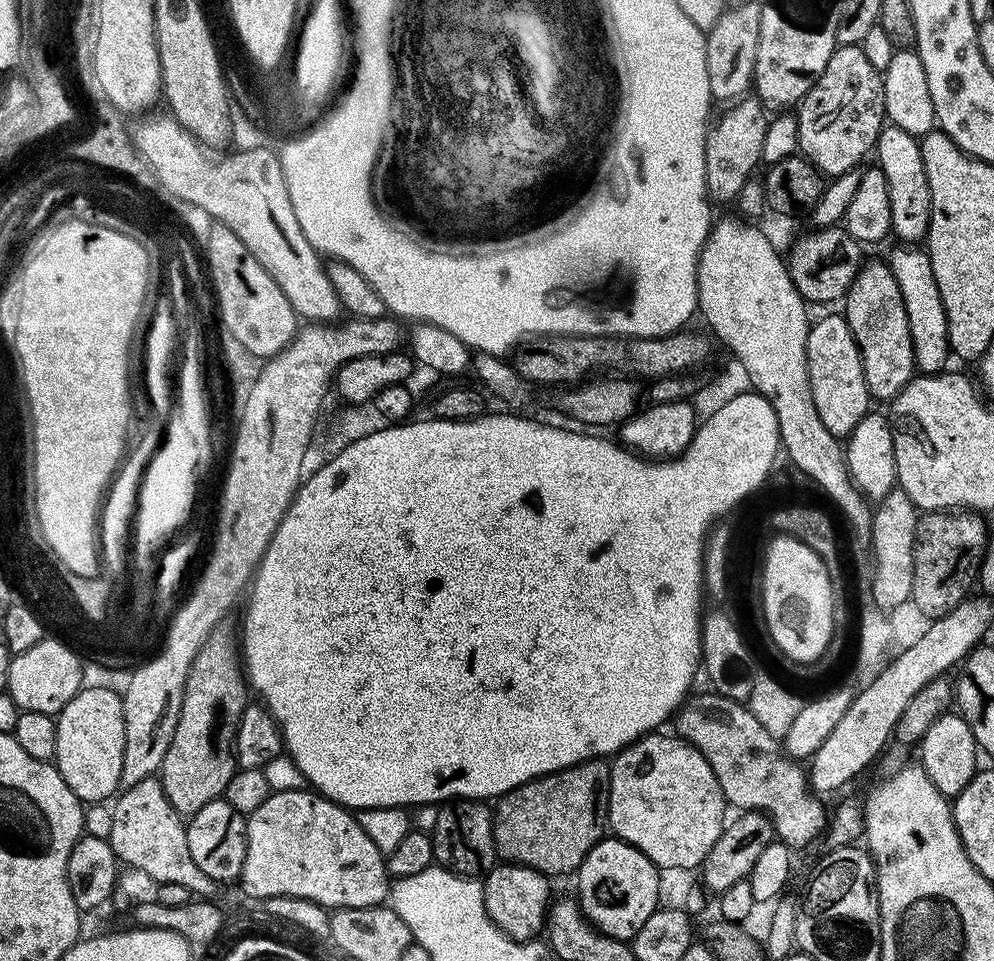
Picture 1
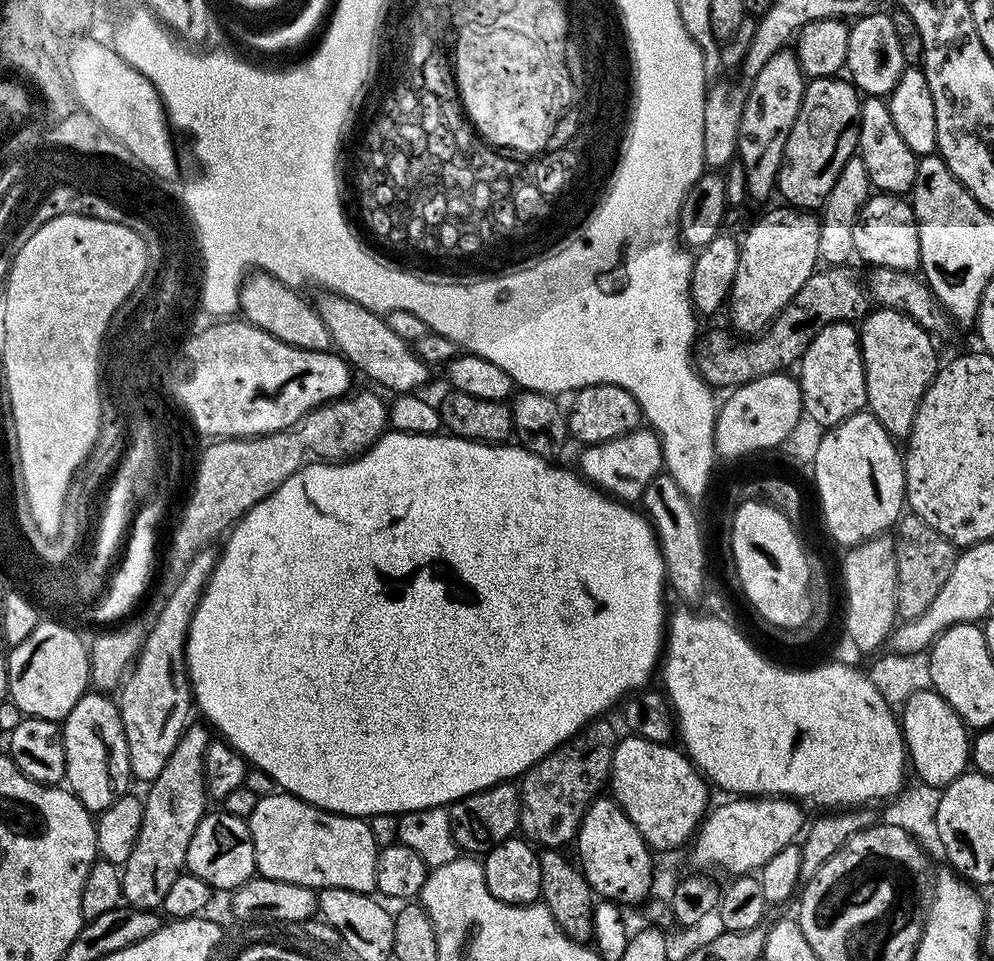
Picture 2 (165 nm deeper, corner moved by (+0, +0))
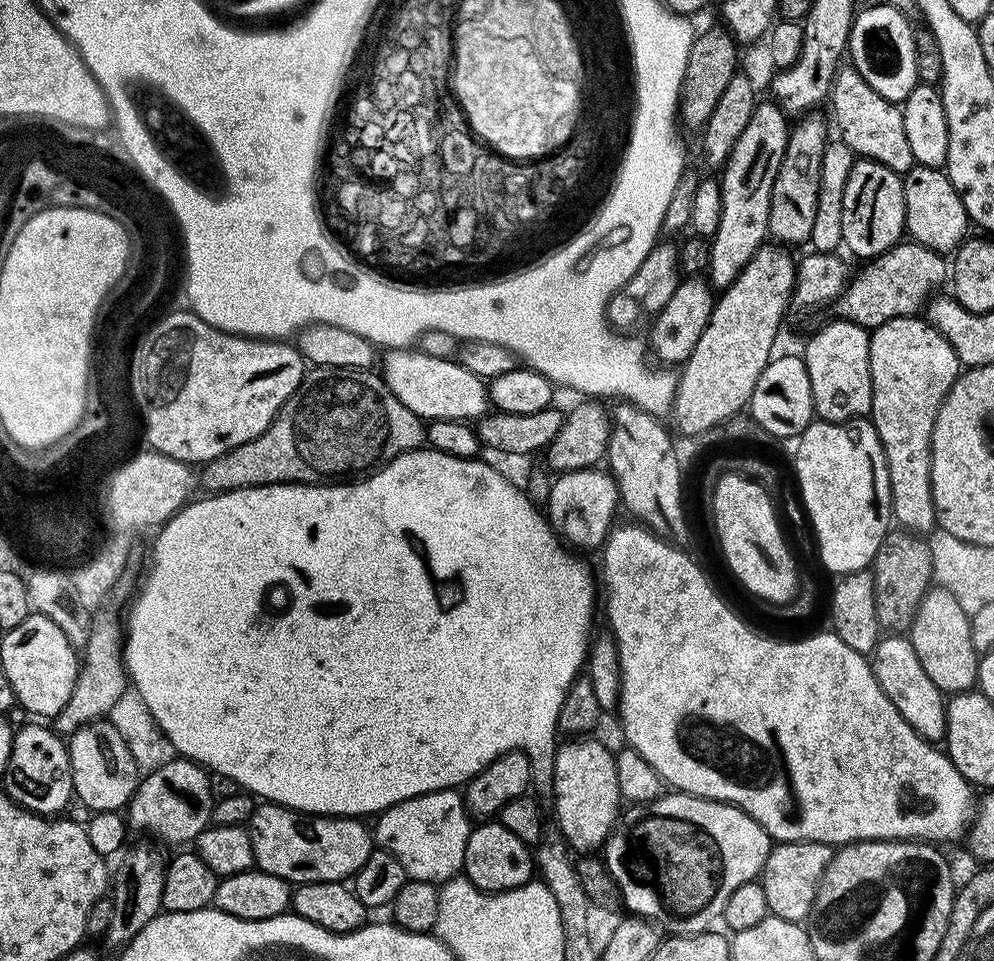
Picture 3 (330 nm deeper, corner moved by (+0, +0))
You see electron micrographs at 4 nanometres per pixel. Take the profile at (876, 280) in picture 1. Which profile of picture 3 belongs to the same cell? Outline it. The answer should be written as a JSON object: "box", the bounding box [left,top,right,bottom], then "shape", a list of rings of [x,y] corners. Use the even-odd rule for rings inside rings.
{"box":[868,315,962,534],"shape":[[[919,315],[894,318],[882,326],[871,329],[868,341],[870,342],[870,382],[872,383],[872,411],[870,413],[870,419],[874,427],[876,427],[878,438],[882,442],[882,450],[886,454],[886,466],[888,467],[888,473],[890,474],[890,490],[892,491],[892,519],[901,529],[903,529],[903,531],[911,532],[913,534],[928,534],[937,527],[934,498],[932,497],[932,487],[930,486],[934,422],[936,421],[938,410],[942,406],[942,402],[950,390],[950,386],[954,386],[954,382],[961,374],[962,365],[958,358],[958,354],[954,354],[954,346],[950,346],[950,342],[946,342],[946,338],[942,338],[942,334],[938,334],[936,327],[928,323],[927,319],[921,318]]]}

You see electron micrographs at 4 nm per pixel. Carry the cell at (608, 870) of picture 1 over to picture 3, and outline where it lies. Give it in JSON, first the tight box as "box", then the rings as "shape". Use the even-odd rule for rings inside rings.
{"box":[550,738,622,852],"shape":[[[572,738],[567,742],[569,744],[561,743],[556,749],[556,760],[552,763],[550,769],[550,775],[552,775],[552,792],[556,795],[556,824],[560,827],[560,832],[563,839],[566,841],[567,847],[574,850],[577,848],[580,852],[588,852],[591,848],[599,849],[601,845],[607,841],[608,837],[612,835],[616,821],[620,819],[620,813],[622,811],[622,797],[620,795],[620,787],[618,786],[618,774],[616,773],[616,758],[613,749],[608,749],[606,745],[600,740],[588,740],[592,738]]]}

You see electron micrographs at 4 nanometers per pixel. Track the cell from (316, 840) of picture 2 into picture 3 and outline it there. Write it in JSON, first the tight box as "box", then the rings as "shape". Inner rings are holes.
{"box":[250,802,374,886],"shape":[[[264,802],[254,810],[250,821],[252,859],[259,871],[274,874],[293,886],[344,882],[355,877],[374,851],[369,829],[367,832],[360,824],[356,818],[309,814]]]}

